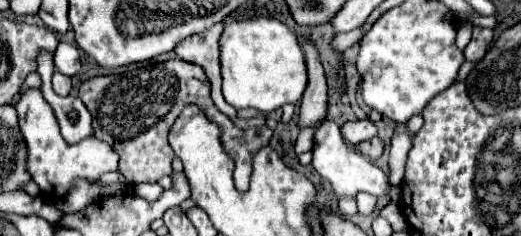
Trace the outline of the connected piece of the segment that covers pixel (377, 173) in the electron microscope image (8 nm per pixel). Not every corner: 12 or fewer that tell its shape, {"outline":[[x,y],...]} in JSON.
{"outline":[[334,120],[314,136],[314,170],[336,198],[400,204],[400,186],[350,150]]}

